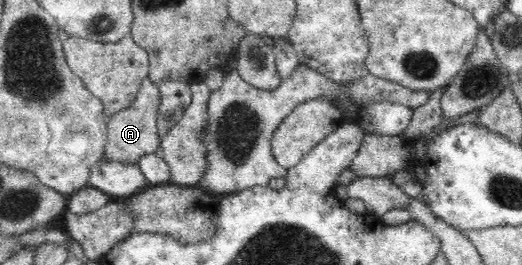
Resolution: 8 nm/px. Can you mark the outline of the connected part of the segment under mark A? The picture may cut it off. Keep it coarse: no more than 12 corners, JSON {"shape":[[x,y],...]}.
{"shape":[[145,78],[108,118],[103,158],[138,164],[160,152],[160,90]]}

